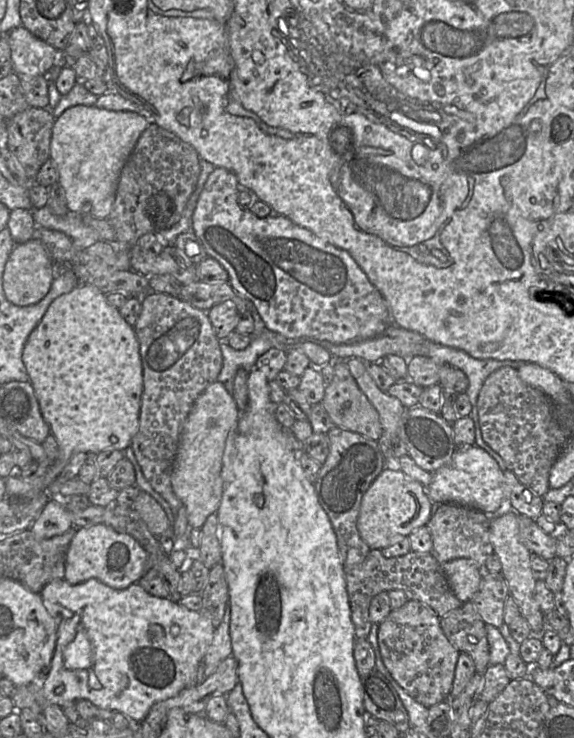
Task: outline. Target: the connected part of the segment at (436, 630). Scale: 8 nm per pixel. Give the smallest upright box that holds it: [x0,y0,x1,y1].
[378,600,460,708]

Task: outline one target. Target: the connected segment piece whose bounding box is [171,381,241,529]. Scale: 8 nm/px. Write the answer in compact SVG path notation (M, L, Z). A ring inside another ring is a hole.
M214 381L195 400L183 423L171 473L171 484L175 495L185 506L190 528L200 529L207 517L211 514L216 514L219 508L223 494L222 457L226 440L229 434L236 429L240 413L237 409L237 404L232 395L226 390L224 384Z

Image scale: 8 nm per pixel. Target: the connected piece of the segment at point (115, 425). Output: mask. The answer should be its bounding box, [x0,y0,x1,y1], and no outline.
[4,284,143,499]

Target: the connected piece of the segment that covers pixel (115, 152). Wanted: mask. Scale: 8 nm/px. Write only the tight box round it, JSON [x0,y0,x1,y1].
[50,105,149,219]

